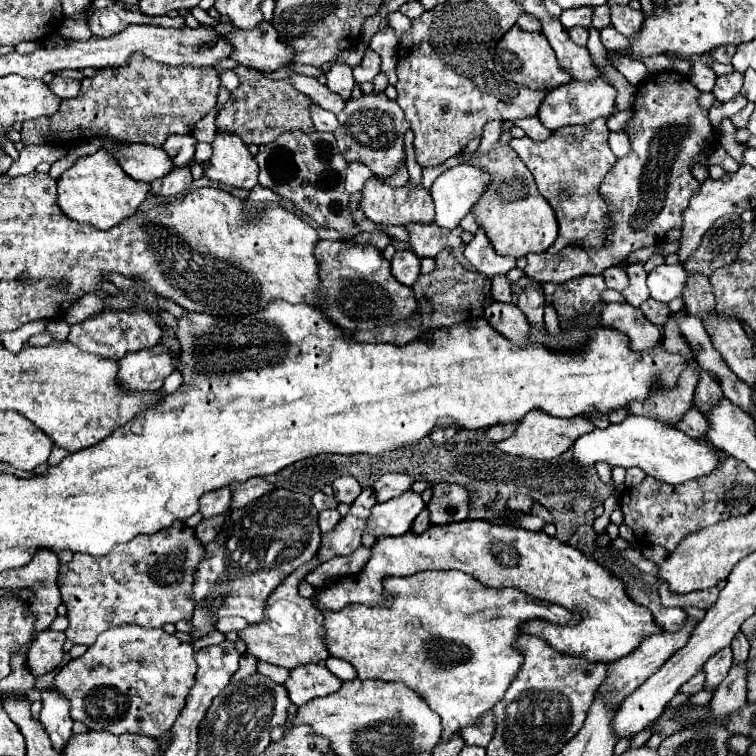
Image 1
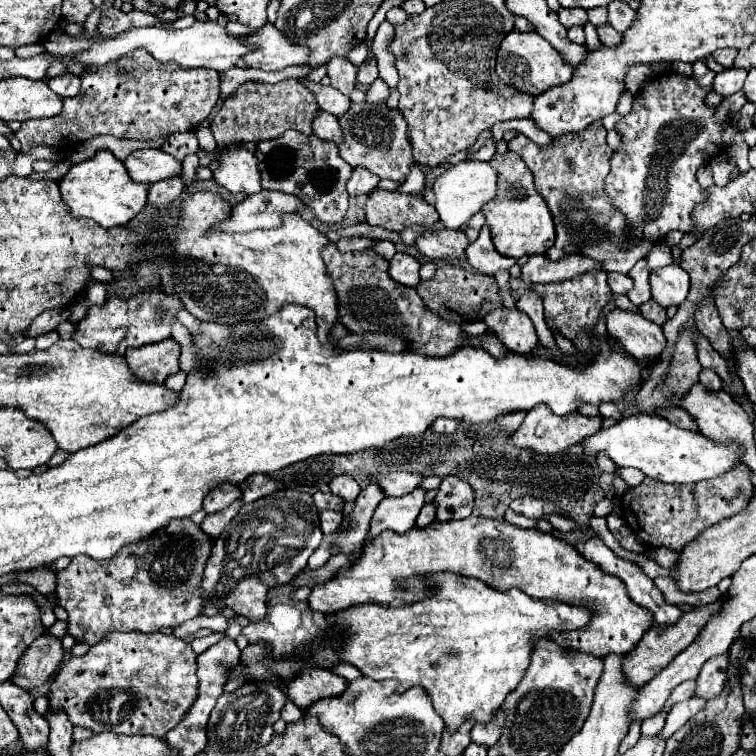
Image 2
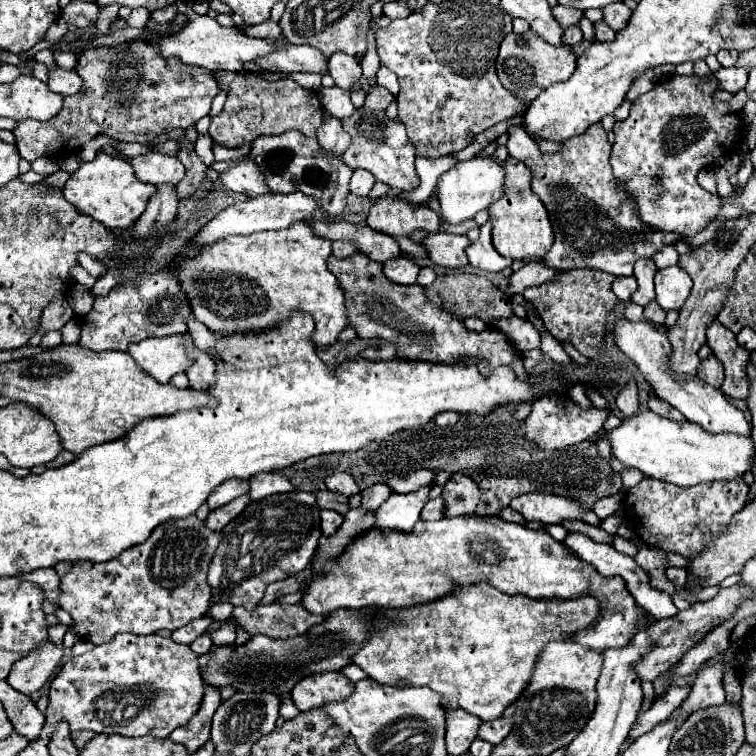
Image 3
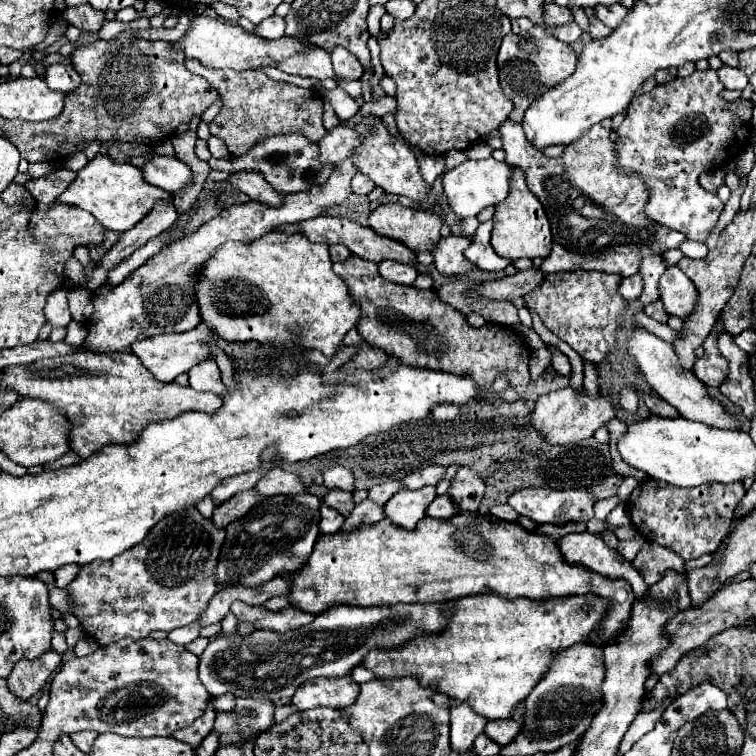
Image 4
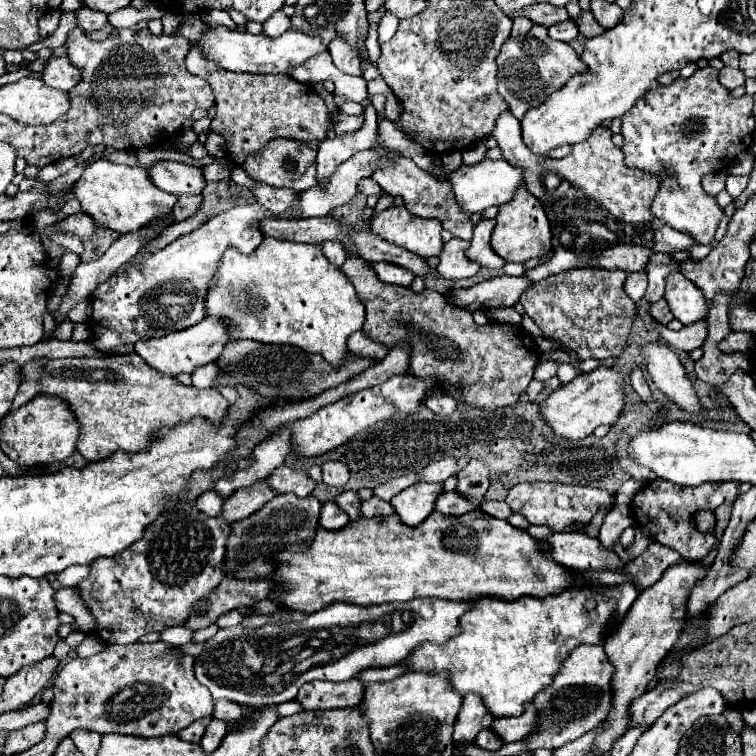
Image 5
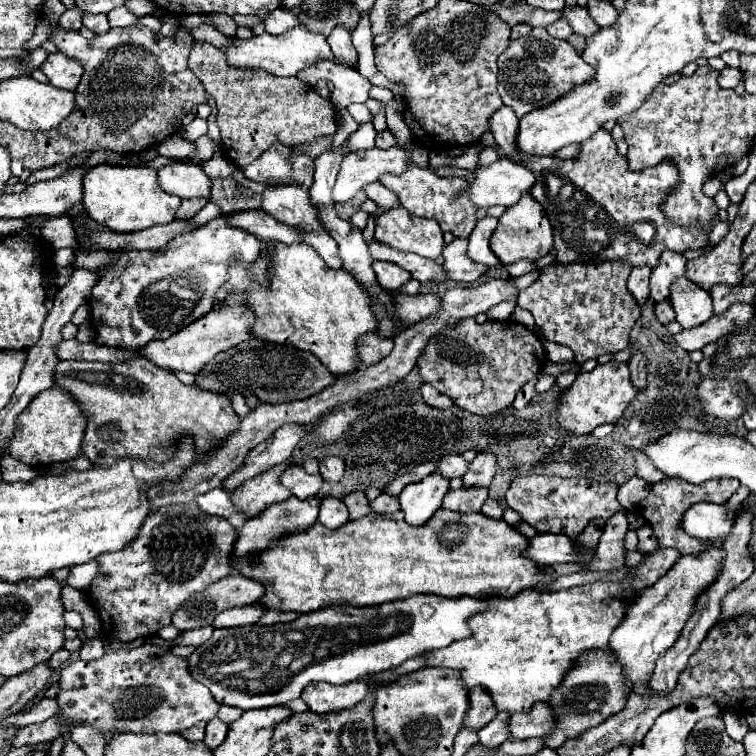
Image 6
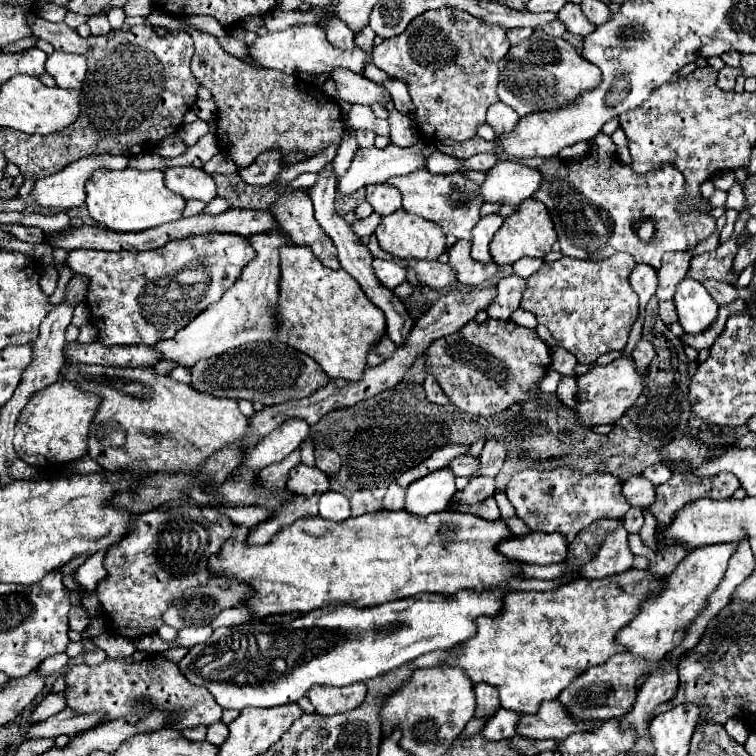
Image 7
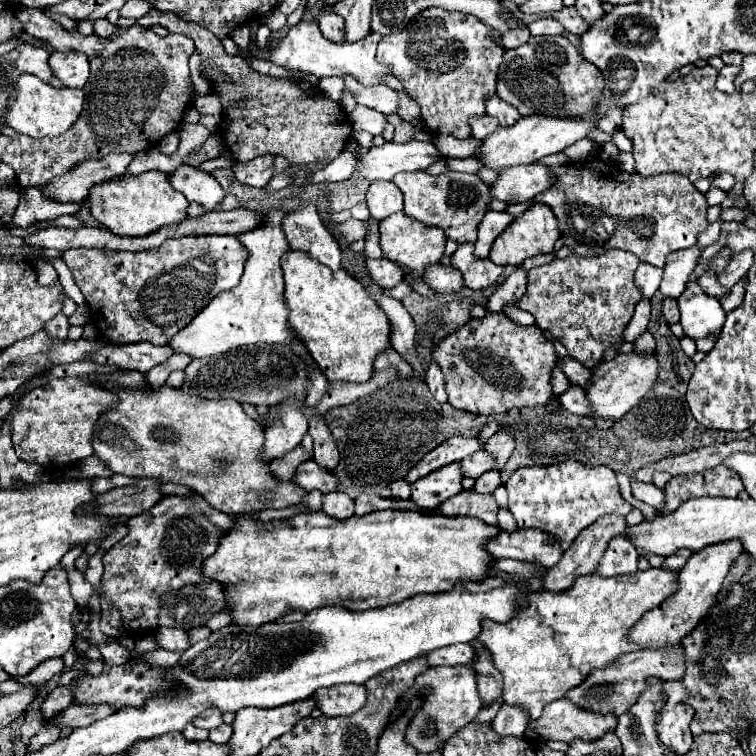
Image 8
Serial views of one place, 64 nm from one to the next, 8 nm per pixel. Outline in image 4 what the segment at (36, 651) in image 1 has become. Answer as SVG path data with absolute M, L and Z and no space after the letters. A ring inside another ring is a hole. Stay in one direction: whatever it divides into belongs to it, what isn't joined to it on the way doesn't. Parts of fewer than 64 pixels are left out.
M48 650L36 660L20 660L8 676L8 688L16 696L30 700L36 692L46 686L48 678L56 672L60 662L62 656L56 650Z

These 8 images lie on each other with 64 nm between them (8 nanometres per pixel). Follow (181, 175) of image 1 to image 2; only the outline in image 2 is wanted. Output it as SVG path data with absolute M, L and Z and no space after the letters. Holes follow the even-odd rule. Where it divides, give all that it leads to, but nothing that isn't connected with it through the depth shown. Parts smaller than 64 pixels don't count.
M172 176L170 180L154 182L154 184L150 184L150 190L148 190L148 204L164 210L164 208L168 208L182 192L184 192L184 180L182 180L182 176Z

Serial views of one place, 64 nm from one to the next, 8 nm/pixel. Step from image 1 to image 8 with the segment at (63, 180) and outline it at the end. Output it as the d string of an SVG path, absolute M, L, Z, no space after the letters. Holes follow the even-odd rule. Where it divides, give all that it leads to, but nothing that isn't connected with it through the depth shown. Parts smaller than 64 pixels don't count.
M150 170L138 176L116 176L94 184L88 194L88 204L90 214L118 236L152 234L160 226L184 220L188 208L188 200L168 184L168 174L158 170Z

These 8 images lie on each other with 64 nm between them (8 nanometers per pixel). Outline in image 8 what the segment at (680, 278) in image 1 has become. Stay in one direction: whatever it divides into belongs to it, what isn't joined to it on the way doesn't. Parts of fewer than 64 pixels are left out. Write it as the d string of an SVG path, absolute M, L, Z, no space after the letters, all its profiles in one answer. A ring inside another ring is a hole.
M688 282L684 292L678 296L680 324L688 338L706 338L720 334L726 314L720 302L708 296L698 282Z

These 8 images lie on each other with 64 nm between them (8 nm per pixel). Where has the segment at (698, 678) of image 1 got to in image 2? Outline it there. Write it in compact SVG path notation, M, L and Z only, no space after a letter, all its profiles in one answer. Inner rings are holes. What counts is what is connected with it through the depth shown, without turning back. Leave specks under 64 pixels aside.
M688 680L688 682L674 688L674 692L670 696L670 702L676 704L676 702L682 702L682 700L688 700L688 698L694 696L694 690L696 690L696 680Z

